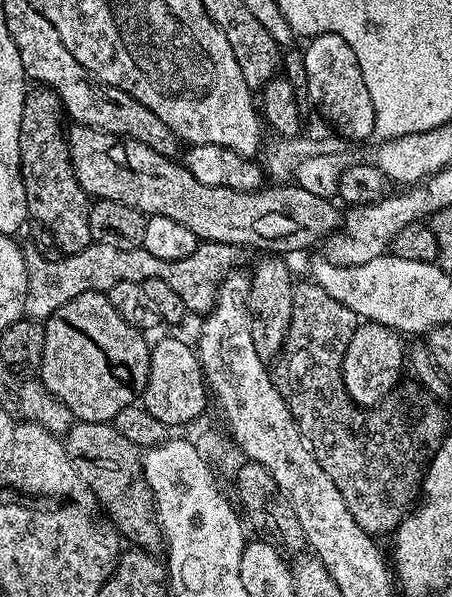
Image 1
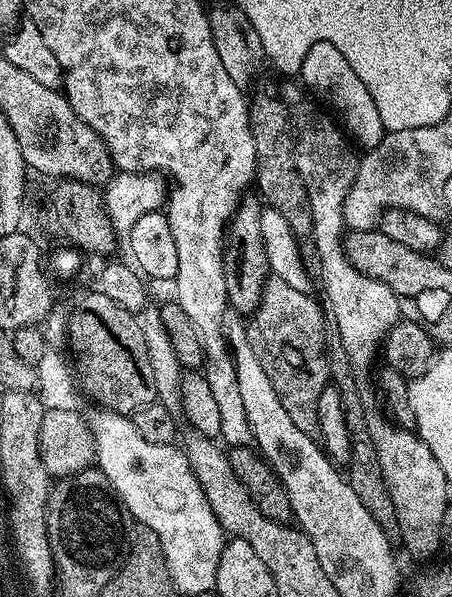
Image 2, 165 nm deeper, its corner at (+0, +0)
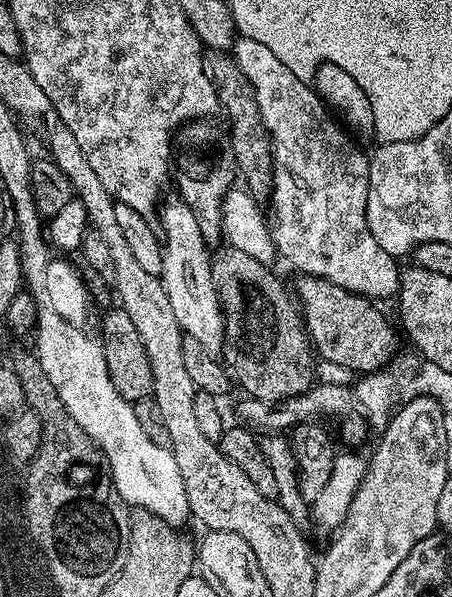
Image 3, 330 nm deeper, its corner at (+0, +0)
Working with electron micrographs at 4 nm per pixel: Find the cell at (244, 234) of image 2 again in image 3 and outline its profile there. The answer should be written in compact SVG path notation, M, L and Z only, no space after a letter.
M201 118L177 131L174 137L174 184L176 180L179 199L194 210L202 238L209 246L216 246L222 240L224 195L237 183L238 173L225 133L220 133L212 123L211 119Z

